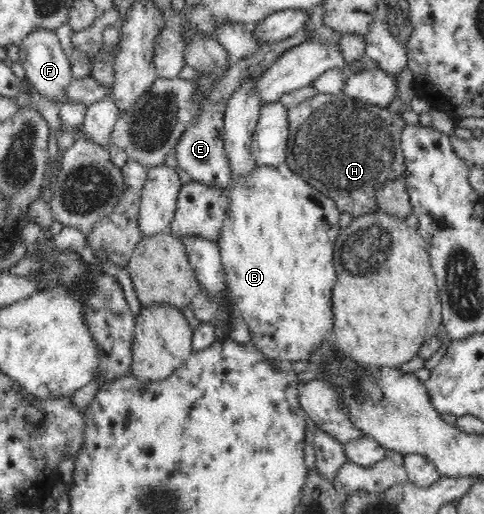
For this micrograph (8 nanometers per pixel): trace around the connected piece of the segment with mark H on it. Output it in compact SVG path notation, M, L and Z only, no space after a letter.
M318 92L313 98L288 108L287 112L289 138L285 151L285 164L324 196L331 197L340 213L349 213L353 219L363 214L378 213L377 190L381 190L388 180L407 176L403 149L400 145L402 128L406 124L399 113L341 92L333 95Z

